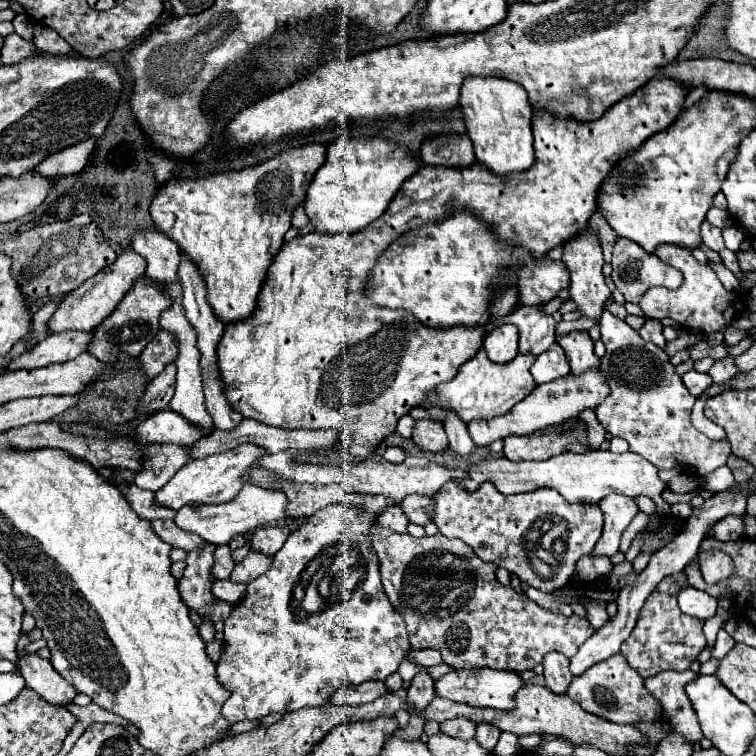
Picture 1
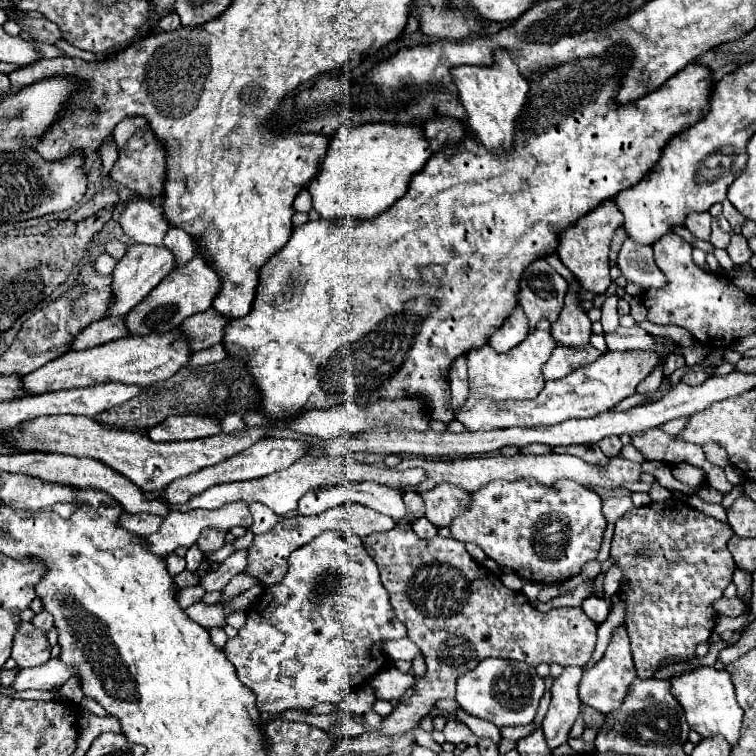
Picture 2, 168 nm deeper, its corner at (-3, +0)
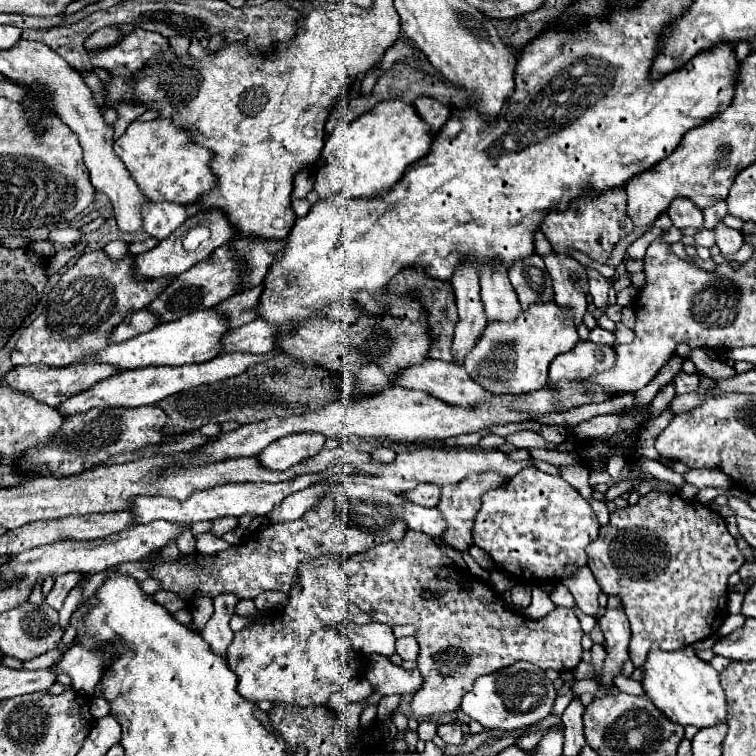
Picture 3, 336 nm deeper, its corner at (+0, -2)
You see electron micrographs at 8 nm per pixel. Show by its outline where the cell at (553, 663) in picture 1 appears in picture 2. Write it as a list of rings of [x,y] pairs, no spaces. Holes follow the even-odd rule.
[[[563,667],[563,673],[553,681],[549,689],[551,705],[543,719],[543,733],[551,749],[567,743],[569,739],[569,729],[577,719],[577,709],[581,709],[581,699],[577,693],[581,675],[581,667]]]

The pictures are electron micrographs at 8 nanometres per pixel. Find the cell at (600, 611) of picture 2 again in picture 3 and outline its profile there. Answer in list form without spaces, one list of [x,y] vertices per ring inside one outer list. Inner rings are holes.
[[[586,565],[570,575],[564,575],[562,585],[568,587],[568,591],[574,595],[580,611],[584,611],[586,615],[598,613],[598,595],[602,593],[602,589]]]

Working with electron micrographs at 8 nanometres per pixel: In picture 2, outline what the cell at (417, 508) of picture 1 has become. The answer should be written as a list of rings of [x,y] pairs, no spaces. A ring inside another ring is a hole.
[[[445,483],[421,493],[421,497],[425,503],[425,517],[435,527],[447,527],[449,521],[453,521],[453,517],[465,511],[465,507],[469,505],[469,493]]]

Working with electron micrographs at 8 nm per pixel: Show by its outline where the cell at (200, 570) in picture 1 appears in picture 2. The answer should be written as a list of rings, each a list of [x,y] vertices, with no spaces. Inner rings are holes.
[[[209,529],[209,533],[203,533],[197,541],[197,547],[201,549],[203,555],[211,555],[215,551],[219,551],[225,545],[225,533],[213,533],[213,529]]]

